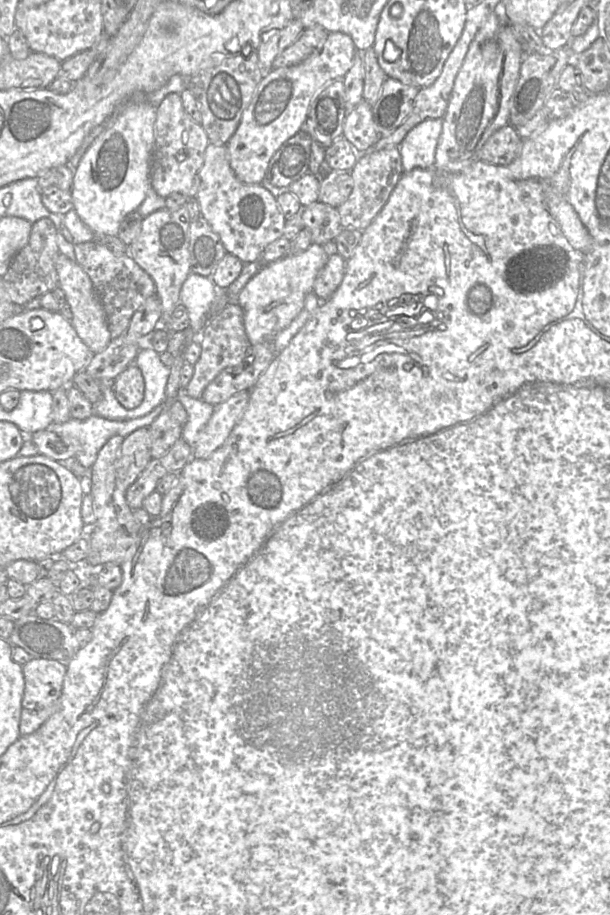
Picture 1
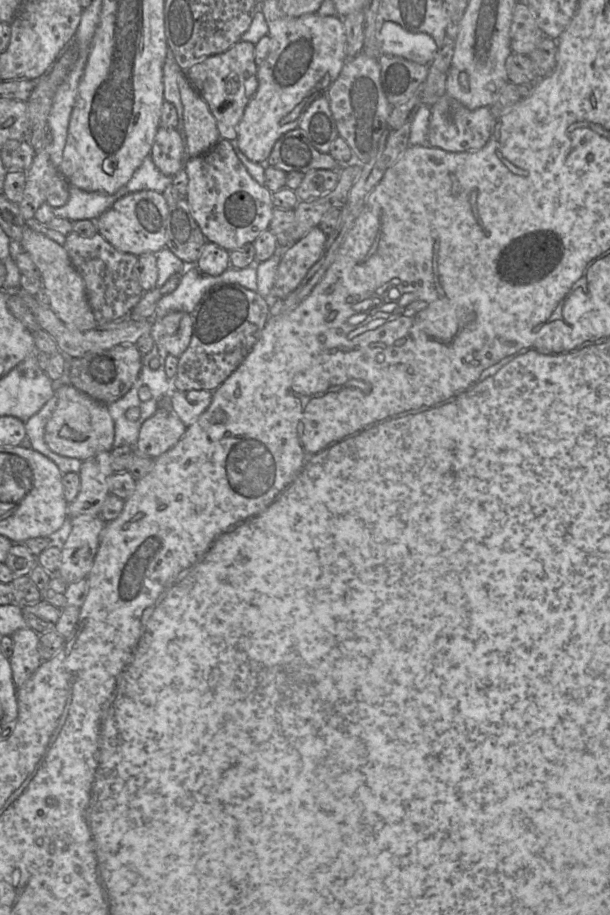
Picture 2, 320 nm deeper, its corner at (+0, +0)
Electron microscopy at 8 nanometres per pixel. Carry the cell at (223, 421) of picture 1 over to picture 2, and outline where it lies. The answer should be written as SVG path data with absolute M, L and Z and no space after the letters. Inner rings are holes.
M172 389L170 397L171 410L179 417L183 424L188 427L209 407L212 402L213 391L178 391Z

